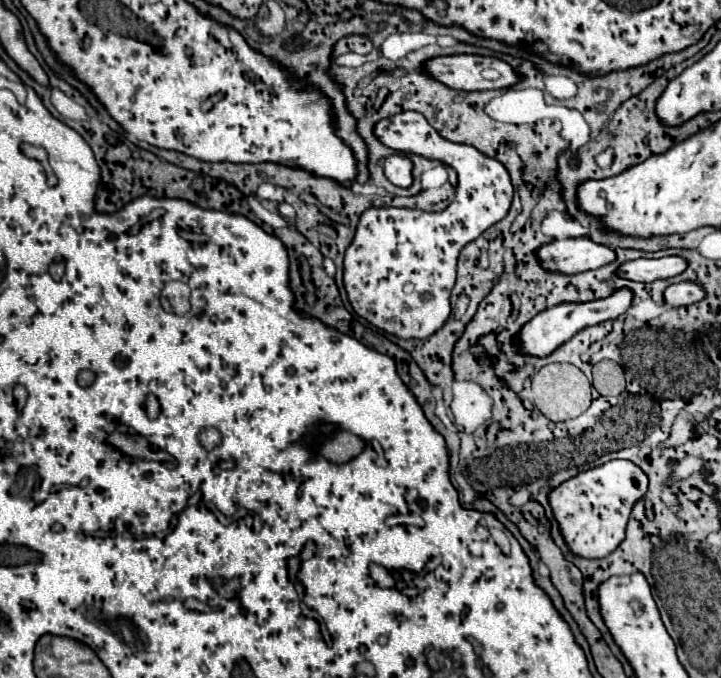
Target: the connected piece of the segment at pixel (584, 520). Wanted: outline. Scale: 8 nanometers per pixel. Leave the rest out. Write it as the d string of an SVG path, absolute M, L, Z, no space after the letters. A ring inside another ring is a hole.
M611 460L603 466L579 472L549 492L549 506L569 550L579 558L605 558L625 538L625 526L633 504L647 491L648 477L629 460Z

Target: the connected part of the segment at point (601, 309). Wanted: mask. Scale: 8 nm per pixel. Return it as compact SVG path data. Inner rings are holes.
M625 288L617 290L613 296L609 296L605 300L595 300L595 302L585 302L585 304L557 304L549 310L539 312L535 318L531 318L515 336L515 346L517 346L519 354L523 354L523 356L545 358L555 348L559 348L565 340L569 340L575 332L579 332L581 328L619 318L629 308L629 304L631 304L631 292ZM523 332L527 332L527 336Z

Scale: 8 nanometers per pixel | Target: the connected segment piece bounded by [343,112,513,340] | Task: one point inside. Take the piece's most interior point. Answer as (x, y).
(399, 270)

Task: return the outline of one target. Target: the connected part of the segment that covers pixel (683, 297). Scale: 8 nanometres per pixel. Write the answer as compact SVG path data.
M679 282L679 284L671 284L671 286L665 288L663 302L667 306L679 308L679 306L695 304L703 296L705 296L705 292L703 292L703 288L699 284L695 284L695 282Z

